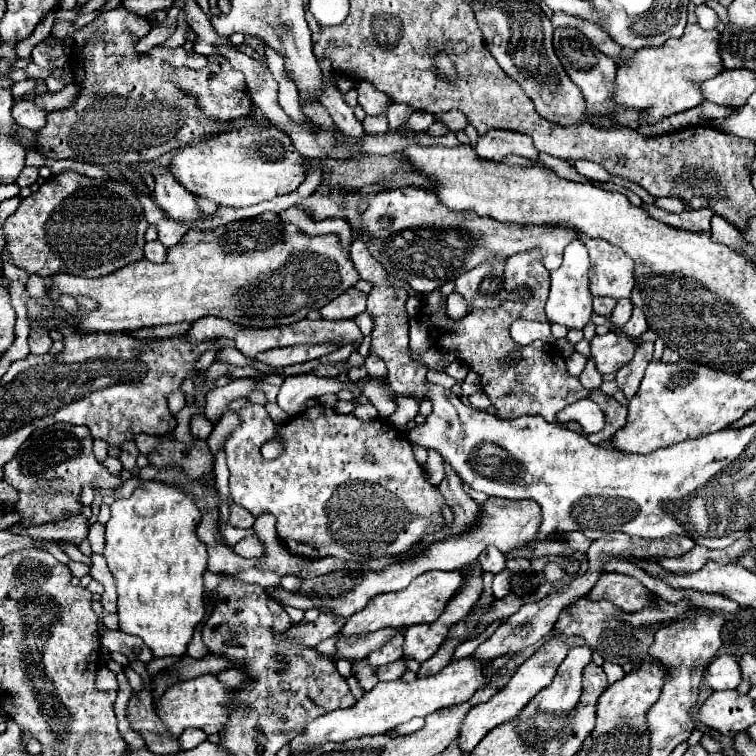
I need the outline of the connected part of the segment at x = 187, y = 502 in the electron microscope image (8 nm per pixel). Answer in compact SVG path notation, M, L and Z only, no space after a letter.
M141 481L129 499L111 503L111 519L105 525L105 559L117 585L119 627L129 635L141 637L153 657L183 657L195 627L205 615L203 573L207 569L207 549L195 535L199 519L201 511L193 499L161 481Z

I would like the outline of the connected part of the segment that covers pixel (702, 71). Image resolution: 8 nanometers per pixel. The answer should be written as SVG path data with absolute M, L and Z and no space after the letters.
M697 23L687 25L683 37L667 39L661 47L643 47L617 67L617 89L613 101L619 107L639 111L639 123L653 125L665 117L697 107L703 101L699 85L725 67L719 57L719 33L715 29L705 31Z

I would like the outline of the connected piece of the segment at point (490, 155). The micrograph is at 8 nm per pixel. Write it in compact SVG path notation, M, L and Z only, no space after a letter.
M489 131L487 135L479 137L475 153L483 159L491 159L491 161L501 161L505 155L521 155L521 157L529 157L529 159L537 159L539 153L533 147L531 137L523 135L523 133L515 133L515 131Z

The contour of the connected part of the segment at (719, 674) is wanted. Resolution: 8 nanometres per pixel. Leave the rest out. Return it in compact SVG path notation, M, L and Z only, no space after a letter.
M719 655L707 667L705 679L707 679L707 683L709 683L709 687L713 691L737 689L739 683L743 681L741 667L739 667L739 659L735 655Z

